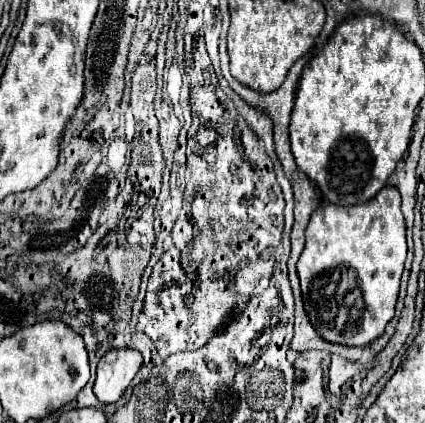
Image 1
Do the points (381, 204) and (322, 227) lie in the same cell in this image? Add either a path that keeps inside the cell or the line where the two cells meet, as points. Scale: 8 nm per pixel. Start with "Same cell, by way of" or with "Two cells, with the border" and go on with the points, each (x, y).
Same cell, by way of (367, 217), (353, 234)

